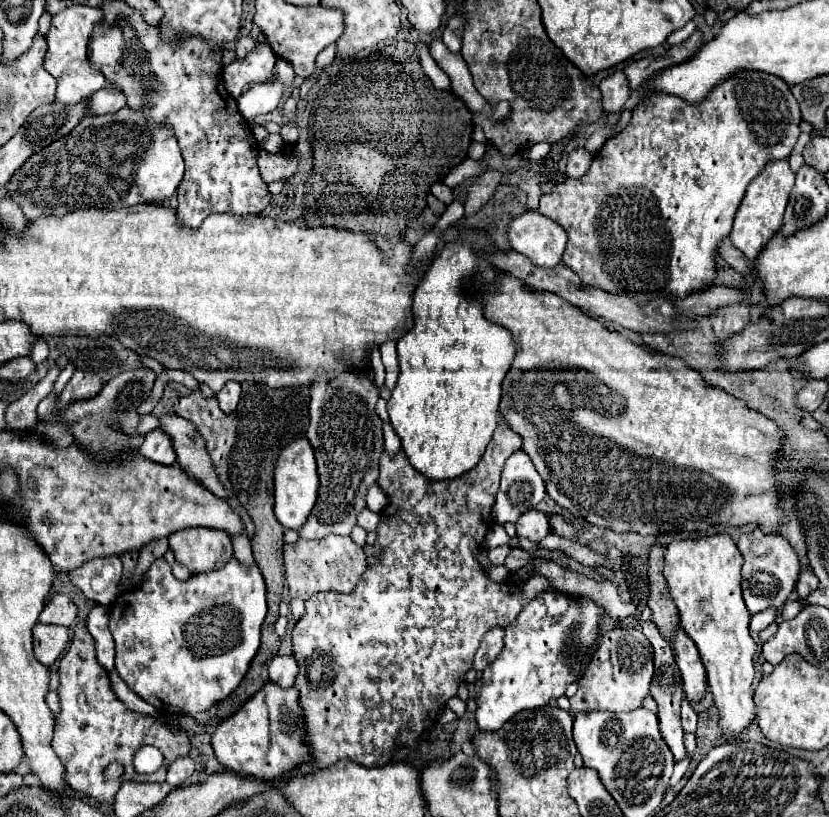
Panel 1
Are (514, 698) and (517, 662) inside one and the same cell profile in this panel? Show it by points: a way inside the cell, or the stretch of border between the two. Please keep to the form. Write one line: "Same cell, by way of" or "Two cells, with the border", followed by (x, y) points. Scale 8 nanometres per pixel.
Same cell, by way of (520, 683)

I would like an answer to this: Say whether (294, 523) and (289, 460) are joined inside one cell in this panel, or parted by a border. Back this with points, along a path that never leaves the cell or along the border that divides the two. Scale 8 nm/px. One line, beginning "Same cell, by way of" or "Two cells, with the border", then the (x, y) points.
Same cell, by way of (289, 521), (282, 507)

